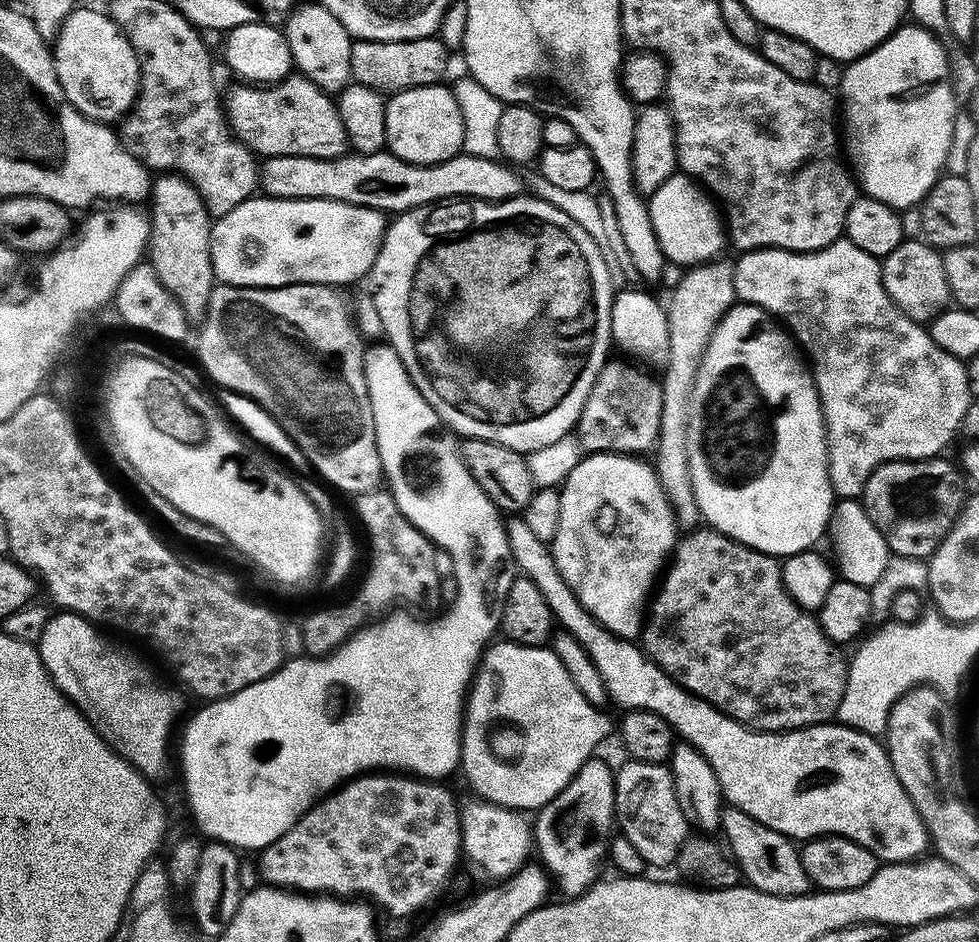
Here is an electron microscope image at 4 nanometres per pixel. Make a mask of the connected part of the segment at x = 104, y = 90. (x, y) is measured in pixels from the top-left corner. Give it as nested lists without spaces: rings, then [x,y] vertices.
[[[73,8],[55,38],[54,59],[62,90],[81,114],[92,120],[116,122],[132,111],[140,92],[140,63],[124,31],[107,11]]]

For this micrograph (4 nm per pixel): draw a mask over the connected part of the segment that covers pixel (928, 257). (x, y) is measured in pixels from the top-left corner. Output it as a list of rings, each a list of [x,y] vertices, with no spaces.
[[[906,238],[891,254],[883,257],[880,273],[886,294],[916,324],[931,325],[948,311],[952,295],[946,282],[944,257],[931,244],[920,238]]]

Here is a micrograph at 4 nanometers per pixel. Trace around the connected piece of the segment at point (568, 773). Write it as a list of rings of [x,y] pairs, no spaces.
[[[505,639],[504,644],[493,643],[485,651],[478,664],[478,671],[470,685],[470,691],[466,696],[466,707],[464,709],[464,727],[462,729],[462,739],[460,742],[460,768],[464,776],[468,779],[468,784],[473,788],[475,795],[481,800],[488,800],[492,804],[497,804],[503,808],[514,808],[517,810],[539,810],[547,806],[556,795],[562,791],[578,774],[580,767],[590,759],[593,759],[596,747],[604,740],[604,735],[608,731],[613,731],[614,724],[603,716],[601,709],[592,705],[582,696],[581,690],[574,686],[573,679],[566,672],[566,668],[551,647],[526,646],[525,644],[515,644],[513,640]]]

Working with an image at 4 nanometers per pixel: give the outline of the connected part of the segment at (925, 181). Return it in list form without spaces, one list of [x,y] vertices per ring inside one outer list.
[[[915,22],[909,23],[909,25],[909,28],[907,26],[897,28],[877,48],[851,61],[845,67],[848,69],[845,70],[844,77],[840,80],[841,93],[839,92],[842,97],[842,136],[846,141],[846,160],[854,173],[854,179],[862,189],[863,195],[872,196],[878,202],[897,210],[915,209],[927,192],[936,185],[936,181],[940,179],[946,168],[947,154],[951,148],[951,138],[954,134],[955,120],[958,115],[958,109],[956,109],[958,97],[953,88],[950,52],[944,49],[944,44],[940,41],[942,39],[937,33],[930,32]]]

